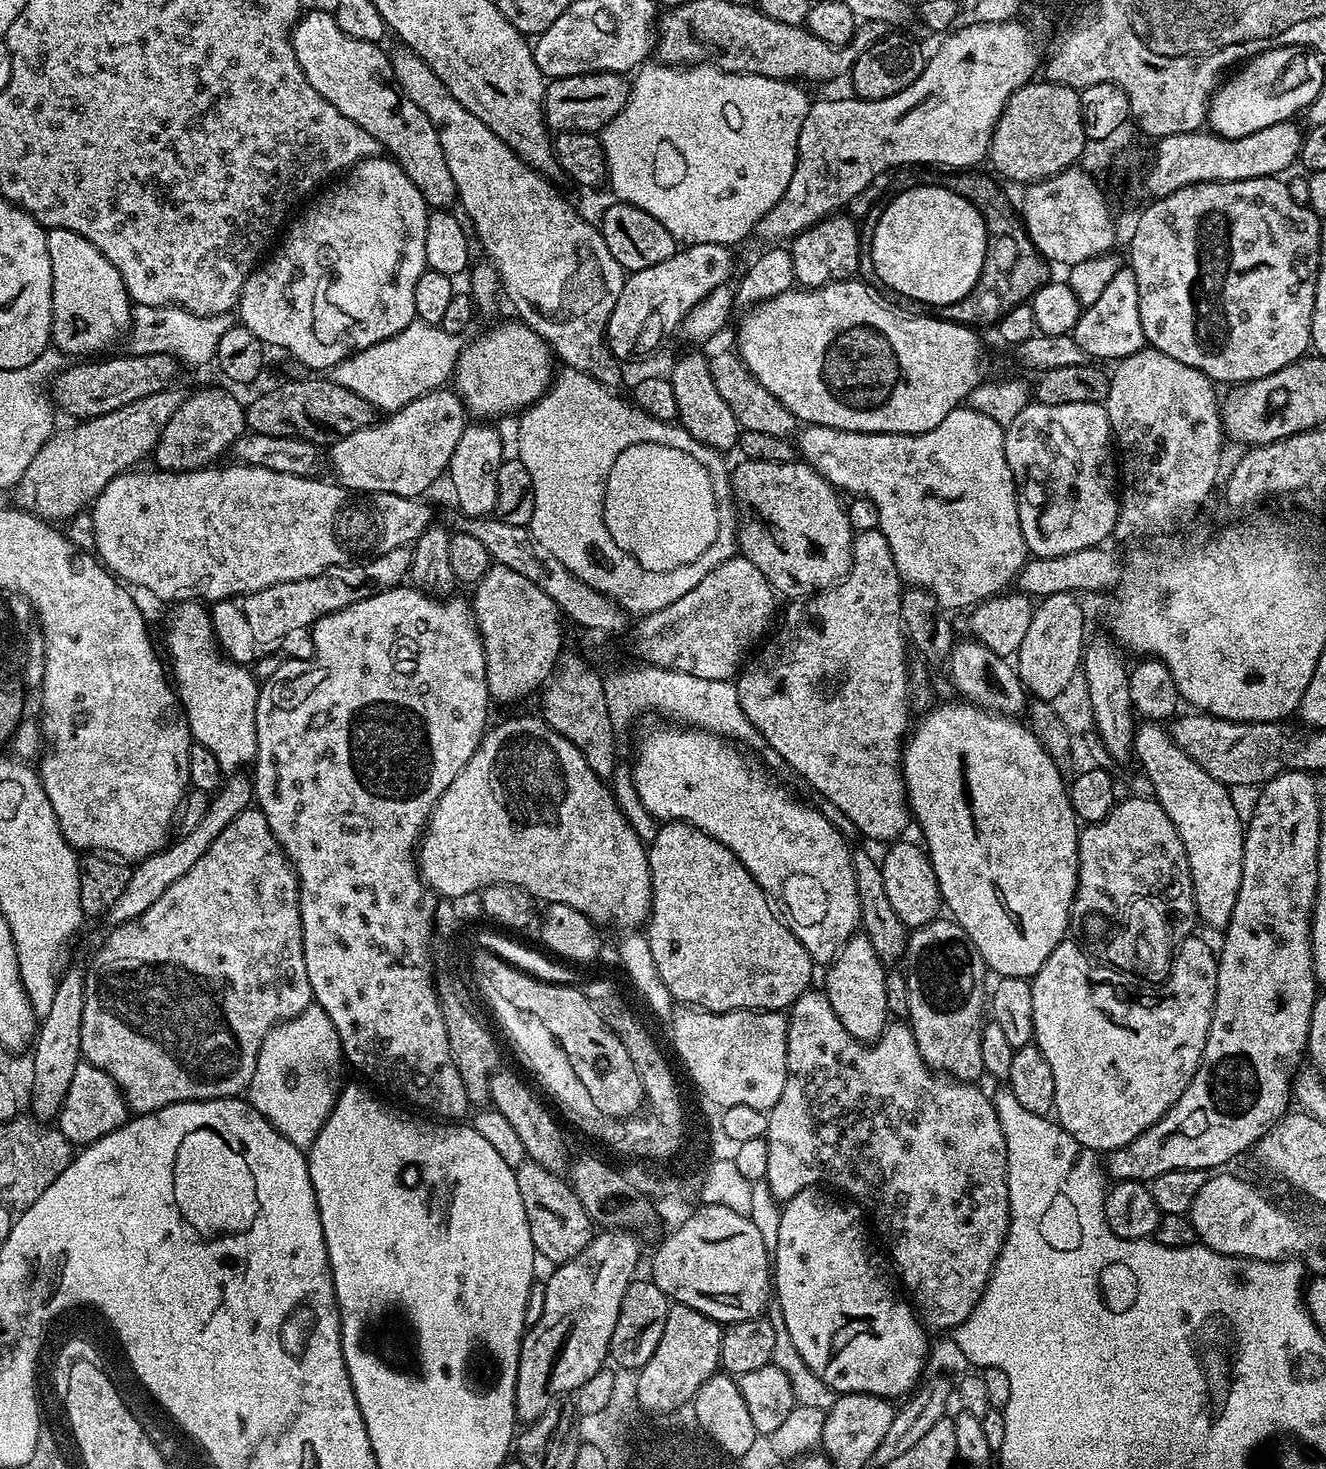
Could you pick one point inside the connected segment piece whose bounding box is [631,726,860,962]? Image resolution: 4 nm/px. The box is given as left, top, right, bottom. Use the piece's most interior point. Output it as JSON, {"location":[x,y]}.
{"location":[684,774]}

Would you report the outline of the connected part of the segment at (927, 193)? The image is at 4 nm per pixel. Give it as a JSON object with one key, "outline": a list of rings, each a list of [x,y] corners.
{"outline":[[[926,184],[911,187],[898,193],[888,205],[883,205],[878,222],[871,229],[870,251],[875,279],[880,279],[890,291],[920,304],[956,304],[979,282],[980,271],[985,267],[987,234],[983,216],[966,197],[949,189]]]}

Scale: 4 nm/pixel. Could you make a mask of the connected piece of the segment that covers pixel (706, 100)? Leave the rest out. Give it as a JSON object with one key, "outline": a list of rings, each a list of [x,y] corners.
{"outline":[[[648,62],[635,73],[636,81],[630,84],[626,106],[599,133],[600,144],[604,147],[608,163],[607,183],[612,184],[612,192],[617,201],[633,204],[646,210],[666,230],[670,230],[677,242],[687,246],[690,244],[726,244],[735,246],[747,232],[753,231],[754,225],[779,202],[796,165],[796,147],[798,134],[802,130],[804,115],[808,113],[810,96],[807,96],[795,83],[786,80],[775,80],[769,76],[746,76],[739,72],[723,72],[711,64],[694,64],[691,66],[673,66],[659,62]]]}

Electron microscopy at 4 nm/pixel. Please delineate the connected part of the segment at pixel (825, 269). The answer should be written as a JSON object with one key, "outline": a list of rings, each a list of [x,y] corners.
{"outline":[[[833,214],[819,220],[814,226],[810,226],[805,232],[800,232],[791,241],[790,251],[794,262],[794,274],[796,284],[804,288],[821,288],[823,284],[833,284],[839,280],[851,280],[860,271],[860,232],[857,221],[847,214]]]}

